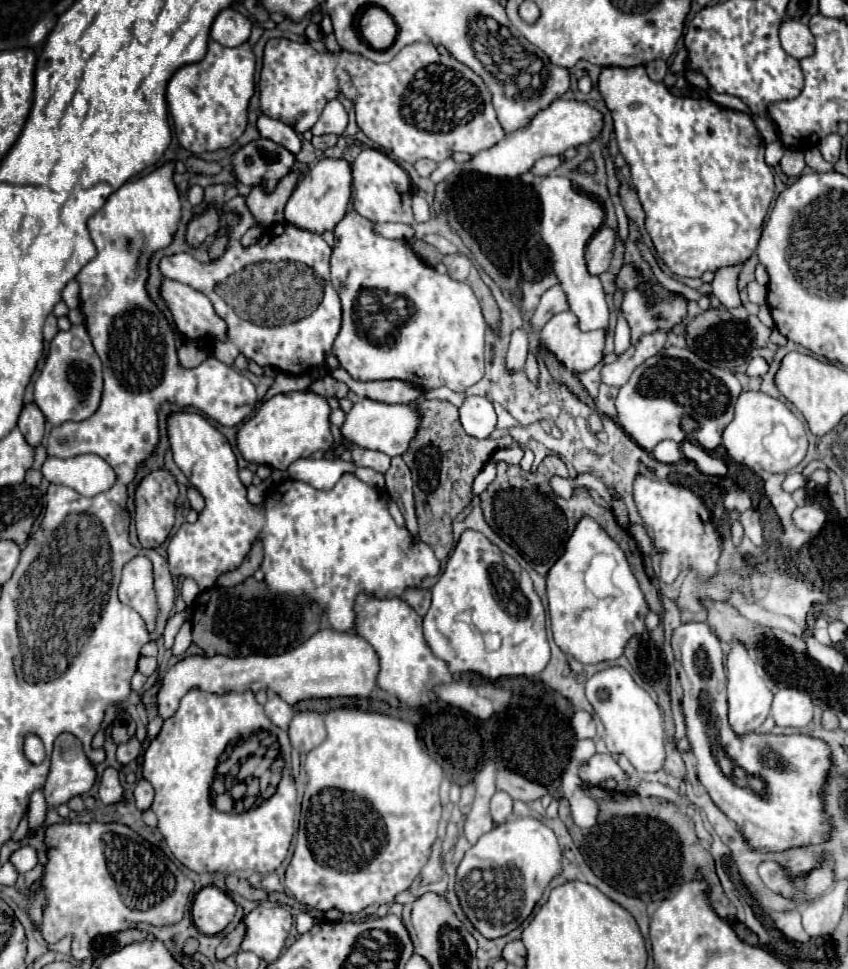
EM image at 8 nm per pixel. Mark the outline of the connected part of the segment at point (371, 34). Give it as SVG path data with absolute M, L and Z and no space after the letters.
M368 7L360 15L360 33L374 49L388 49L396 39L396 23L380 7Z

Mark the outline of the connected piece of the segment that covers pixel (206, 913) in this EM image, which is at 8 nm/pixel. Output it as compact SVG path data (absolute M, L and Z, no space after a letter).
M204 887L192 905L192 919L200 933L216 935L232 923L236 915L236 903L230 895L216 887Z

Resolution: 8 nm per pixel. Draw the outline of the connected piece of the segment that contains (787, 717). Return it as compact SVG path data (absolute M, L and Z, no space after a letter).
M780 689L774 695L770 715L780 727L804 727L812 721L814 705L808 693L798 689Z

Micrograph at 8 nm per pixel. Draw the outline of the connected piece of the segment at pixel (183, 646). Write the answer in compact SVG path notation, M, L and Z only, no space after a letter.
M182 625L178 635L176 635L176 641L174 641L174 647L172 647L172 655L182 655L192 643L192 627L190 625Z

